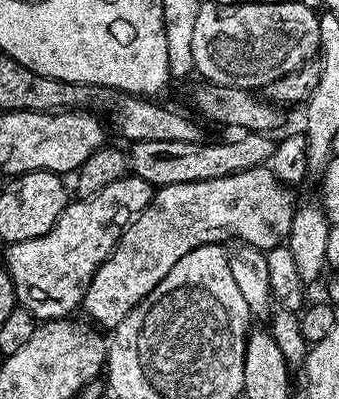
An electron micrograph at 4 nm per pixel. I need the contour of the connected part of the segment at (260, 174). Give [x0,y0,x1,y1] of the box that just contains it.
[84,165,295,328]

